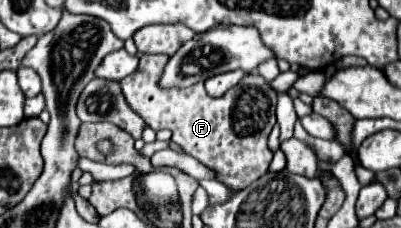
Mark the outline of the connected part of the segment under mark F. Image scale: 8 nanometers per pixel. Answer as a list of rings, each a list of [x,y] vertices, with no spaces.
[[[143,54],[140,57],[138,71],[120,81],[126,103],[154,131],[170,129],[172,141],[180,145],[188,155],[214,169],[218,173],[218,181],[236,191],[248,187],[268,171],[268,165],[272,161],[272,151],[268,149],[266,139],[276,125],[274,111],[278,93],[260,73],[246,75],[222,97],[210,97],[204,89],[204,83],[194,83],[190,87],[162,87],[160,77],[168,59],[170,57],[165,54]]]

